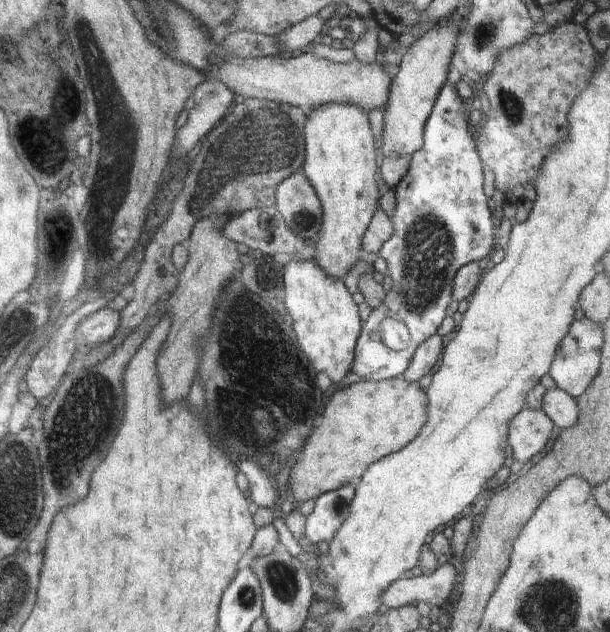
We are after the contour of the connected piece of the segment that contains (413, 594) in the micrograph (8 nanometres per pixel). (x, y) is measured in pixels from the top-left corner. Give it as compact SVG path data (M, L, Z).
M451 559L445 565L439 565L438 569L427 577L420 575L419 577L414 576L412 579L397 579L383 593L381 600L384 602L385 607L381 608L380 611L405 606L412 603L412 601L424 601L425 604L431 607L440 607L448 600L448 595L452 592L454 584L459 580L459 572L459 565Z

